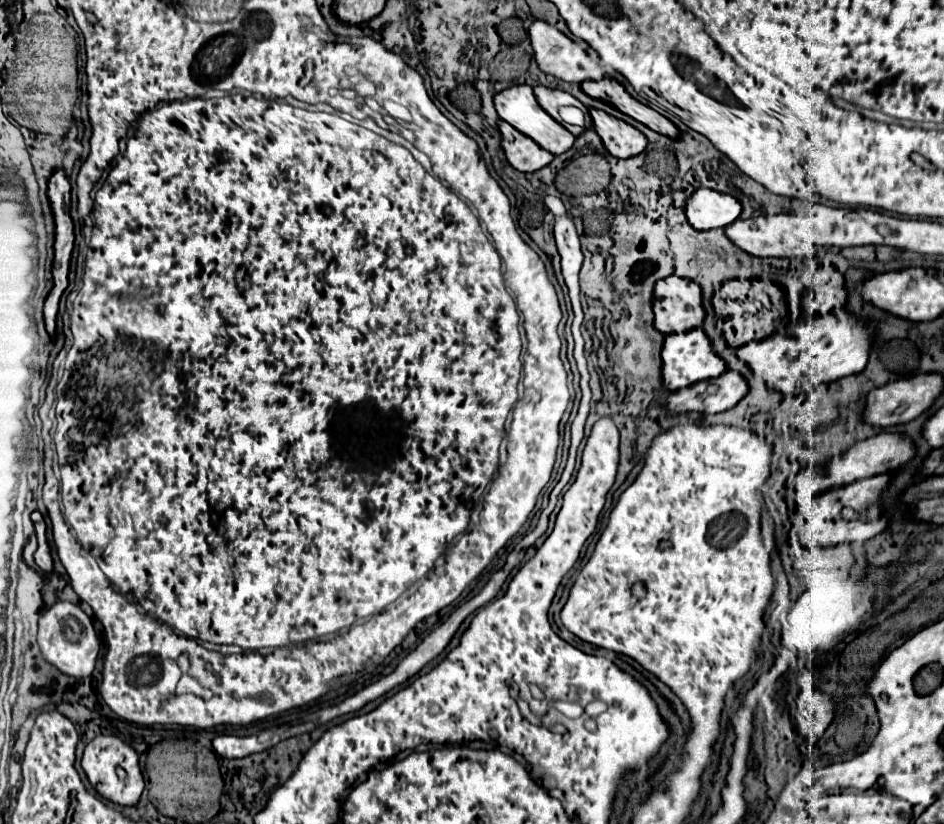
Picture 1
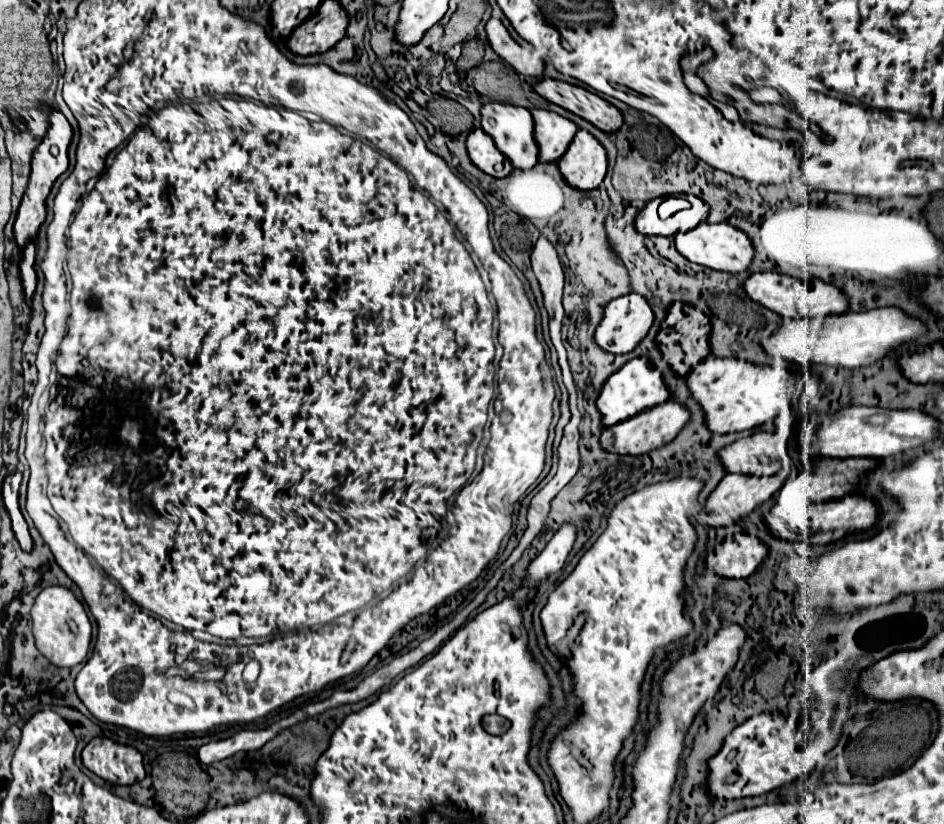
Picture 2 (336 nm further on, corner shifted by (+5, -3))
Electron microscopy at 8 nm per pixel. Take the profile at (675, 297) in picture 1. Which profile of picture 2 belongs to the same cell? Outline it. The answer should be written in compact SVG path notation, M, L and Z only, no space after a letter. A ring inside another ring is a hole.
M636 292L612 300L604 308L604 318L596 328L594 340L612 354L632 352L650 332L654 312L648 300Z

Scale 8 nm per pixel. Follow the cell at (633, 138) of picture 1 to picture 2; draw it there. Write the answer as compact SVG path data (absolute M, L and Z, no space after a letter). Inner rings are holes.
M578 130L558 166L570 186L578 190L592 190L598 188L606 176L608 154L588 130Z

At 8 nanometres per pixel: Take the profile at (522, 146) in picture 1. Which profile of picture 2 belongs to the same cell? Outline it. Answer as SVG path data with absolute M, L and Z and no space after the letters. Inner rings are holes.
M482 128L470 132L466 148L468 148L470 160L478 168L482 168L482 172L486 172L494 178L504 178L514 170L512 162L508 158L504 158L502 152L498 152L496 144L492 142L492 136L482 132Z

